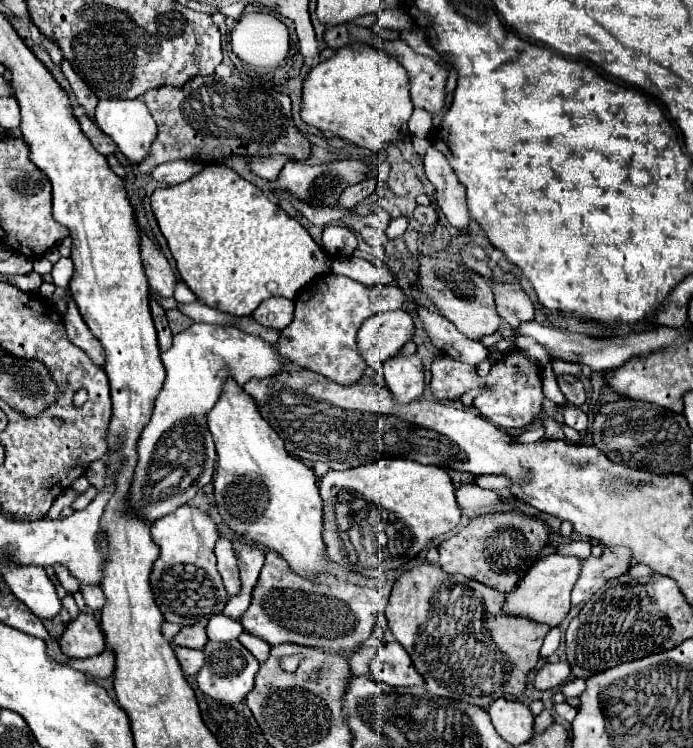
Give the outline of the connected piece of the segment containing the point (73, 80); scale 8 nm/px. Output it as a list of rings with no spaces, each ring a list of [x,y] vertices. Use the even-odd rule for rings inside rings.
[[[64,60],[62,62],[62,72],[64,72],[64,76],[66,76],[66,80],[70,82],[70,88],[72,88],[72,92],[76,94],[76,100],[78,100],[78,104],[86,110],[86,116],[88,118],[92,118],[94,120],[94,108],[96,108],[96,104],[98,104],[98,98],[96,98],[96,94],[80,80],[80,76],[72,70],[72,66]]]

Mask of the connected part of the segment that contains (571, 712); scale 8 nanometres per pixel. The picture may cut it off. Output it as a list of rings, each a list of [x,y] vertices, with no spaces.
[[[556,704],[556,706],[554,706],[554,712],[556,712],[566,724],[572,724],[572,720],[576,718],[576,708],[572,708],[570,704]]]

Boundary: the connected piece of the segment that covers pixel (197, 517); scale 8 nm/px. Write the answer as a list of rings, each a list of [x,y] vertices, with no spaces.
[[[184,504],[174,514],[158,518],[152,524],[152,540],[160,546],[160,556],[154,562],[150,586],[166,622],[176,622],[182,626],[206,624],[212,616],[222,614],[228,594],[216,570],[216,522],[200,508]]]

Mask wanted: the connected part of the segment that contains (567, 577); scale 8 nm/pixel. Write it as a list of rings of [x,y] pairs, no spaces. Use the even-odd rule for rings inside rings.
[[[548,554],[536,560],[536,564],[526,572],[514,592],[506,594],[504,610],[510,614],[520,614],[532,618],[536,622],[544,622],[548,626],[558,626],[570,610],[570,592],[580,576],[582,562],[576,556]]]

